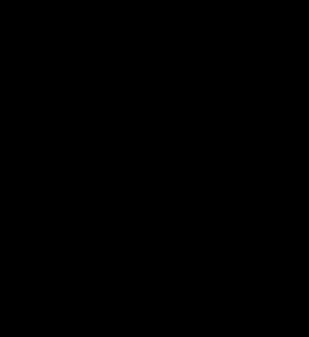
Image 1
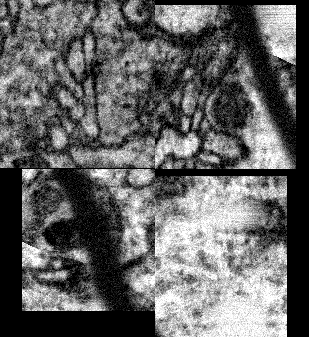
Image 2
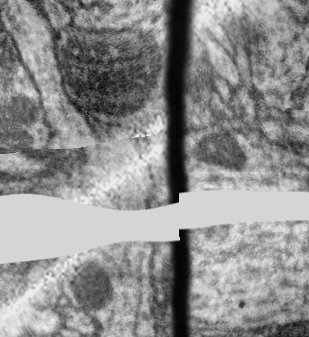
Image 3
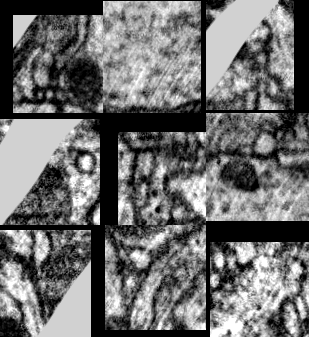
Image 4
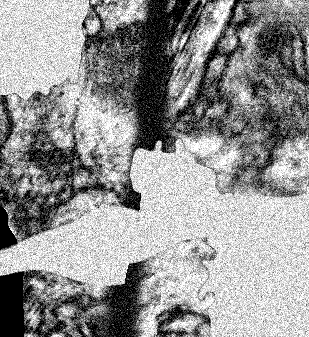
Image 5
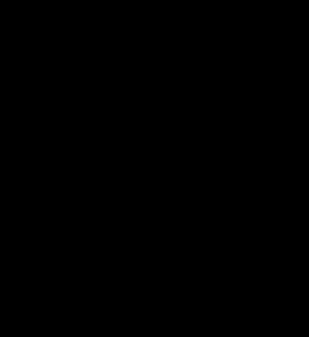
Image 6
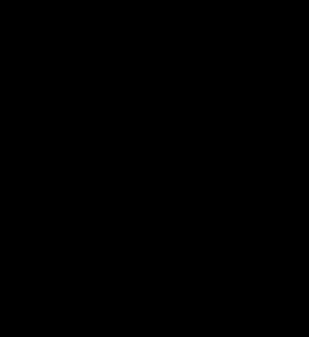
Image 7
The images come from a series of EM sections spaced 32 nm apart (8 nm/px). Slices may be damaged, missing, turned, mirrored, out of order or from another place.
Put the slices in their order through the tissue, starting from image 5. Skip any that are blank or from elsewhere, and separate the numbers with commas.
5, 3, 2, 4

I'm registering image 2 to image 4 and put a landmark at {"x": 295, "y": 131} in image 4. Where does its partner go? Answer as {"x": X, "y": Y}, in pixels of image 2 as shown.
{"x": 86, "y": 128}

